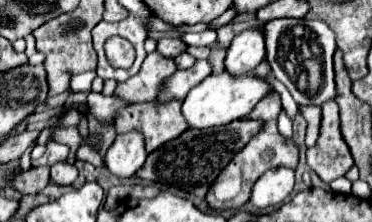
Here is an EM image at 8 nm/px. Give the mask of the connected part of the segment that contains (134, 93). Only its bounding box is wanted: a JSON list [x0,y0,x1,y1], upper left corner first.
[113,52,175,104]

